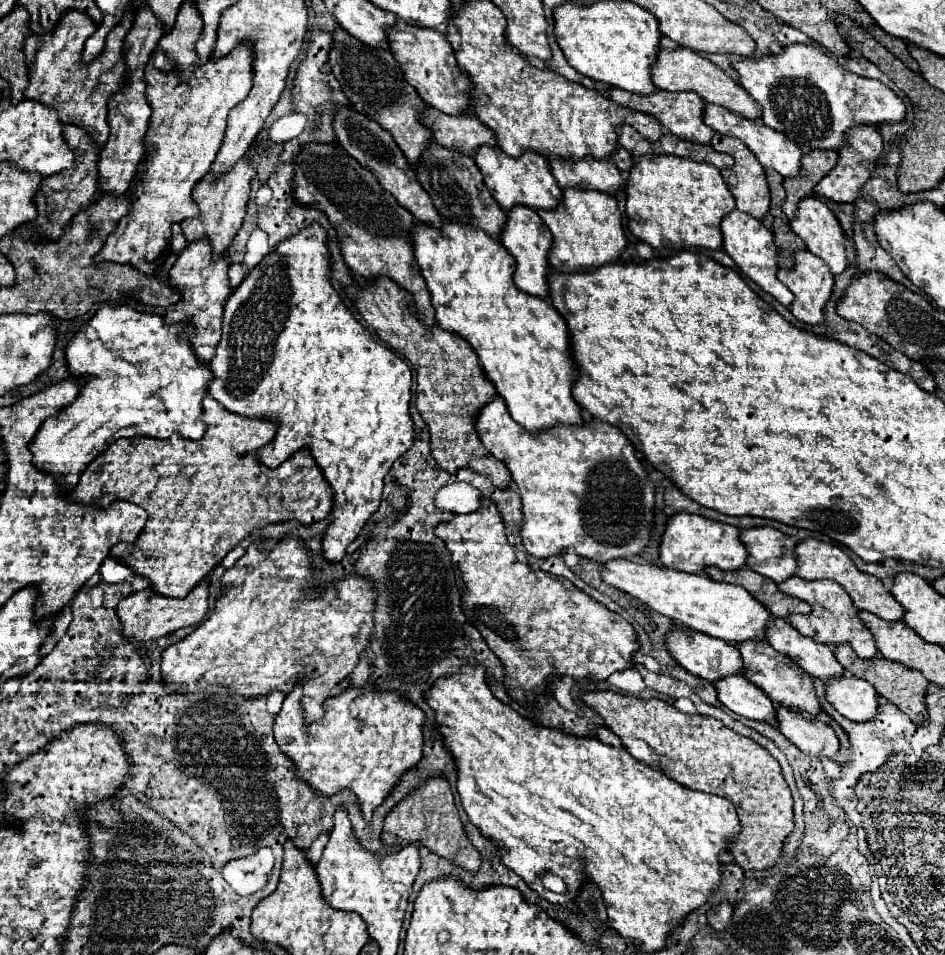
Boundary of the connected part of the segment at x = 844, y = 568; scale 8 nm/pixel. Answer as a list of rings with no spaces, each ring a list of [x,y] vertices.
[[[805,538],[797,544],[797,576],[803,580],[823,580],[823,578],[833,580],[845,588],[845,592],[851,596],[853,604],[859,610],[873,612],[875,616],[879,616],[883,620],[901,620],[903,610],[897,604],[897,600],[889,594],[889,590],[885,590],[881,580],[875,576],[859,572],[853,566],[853,562],[849,560],[849,556],[841,548],[837,548],[829,542],[823,542],[817,538]]]

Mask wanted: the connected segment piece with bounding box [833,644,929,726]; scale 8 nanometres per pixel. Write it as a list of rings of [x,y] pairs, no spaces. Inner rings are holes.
[[[839,644],[839,646],[833,648],[833,652],[835,652],[839,664],[841,664],[847,672],[851,672],[851,674],[857,676],[857,678],[863,678],[863,680],[871,682],[873,688],[877,690],[877,694],[881,694],[881,696],[887,698],[889,702],[897,704],[899,710],[903,710],[903,712],[911,718],[913,724],[917,724],[917,726],[927,726],[927,724],[929,724],[929,714],[927,714],[925,704],[923,704],[925,688],[929,686],[929,682],[927,682],[917,670],[911,670],[911,668],[907,668],[907,666],[903,666],[903,664],[897,664],[897,662],[889,662],[889,660],[885,660],[885,658],[881,658],[881,656],[863,660],[863,658],[859,658],[859,656],[855,654],[855,650],[853,650],[849,644]]]

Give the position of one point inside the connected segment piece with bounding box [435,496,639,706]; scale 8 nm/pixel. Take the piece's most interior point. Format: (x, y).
(539, 625)

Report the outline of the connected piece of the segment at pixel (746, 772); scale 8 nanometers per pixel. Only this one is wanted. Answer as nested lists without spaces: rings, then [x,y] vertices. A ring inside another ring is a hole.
[[[585,692],[581,694],[581,700],[595,710],[605,720],[605,726],[623,742],[623,746],[639,760],[649,766],[655,766],[663,770],[667,776],[677,780],[679,784],[701,790],[701,792],[713,792],[733,802],[739,814],[741,832],[739,836],[729,844],[729,852],[743,870],[763,870],[777,862],[783,840],[793,832],[793,798],[789,792],[787,782],[781,776],[779,762],[757,742],[753,742],[747,736],[741,736],[733,732],[731,728],[723,726],[723,722],[701,716],[701,714],[685,714],[679,712],[673,704],[667,704],[659,698],[635,698],[625,696],[619,692]]]

